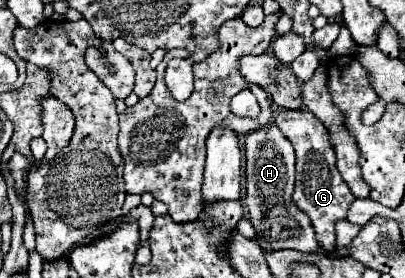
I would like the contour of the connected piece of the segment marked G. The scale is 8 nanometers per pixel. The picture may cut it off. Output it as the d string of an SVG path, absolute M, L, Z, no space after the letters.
M280 110L274 124L282 130L282 134L292 142L296 150L296 190L292 200L302 212L310 216L320 246L326 252L334 252L334 224L338 218L346 218L346 210L354 202L354 196L336 170L336 156L330 144L330 136L324 124L308 110Z

